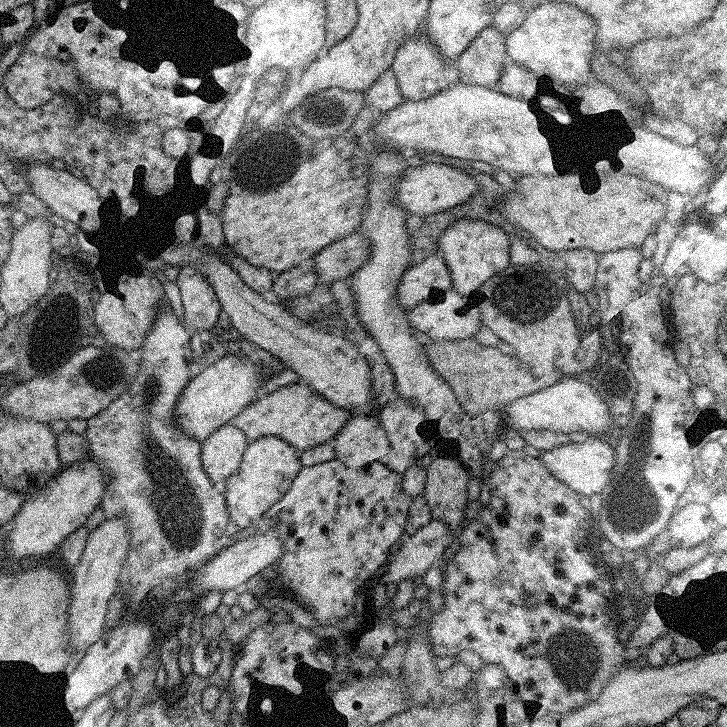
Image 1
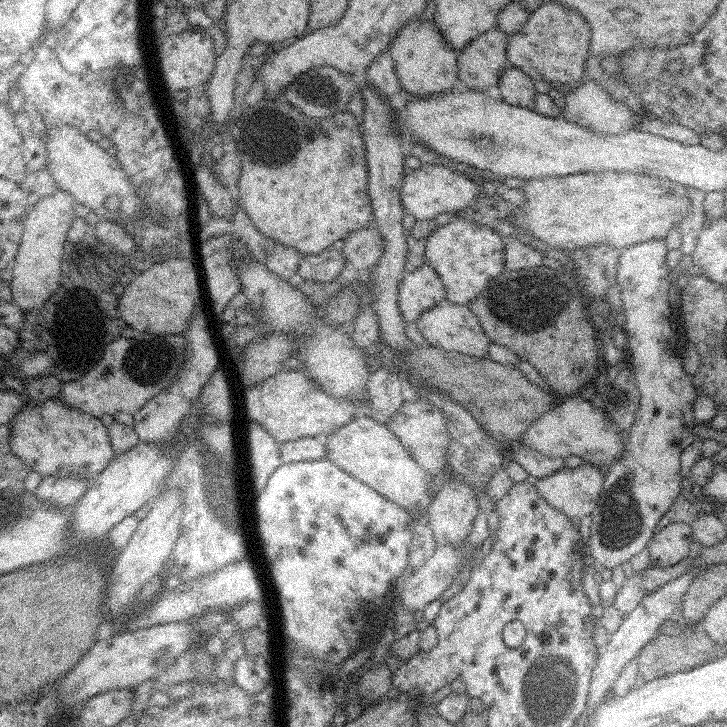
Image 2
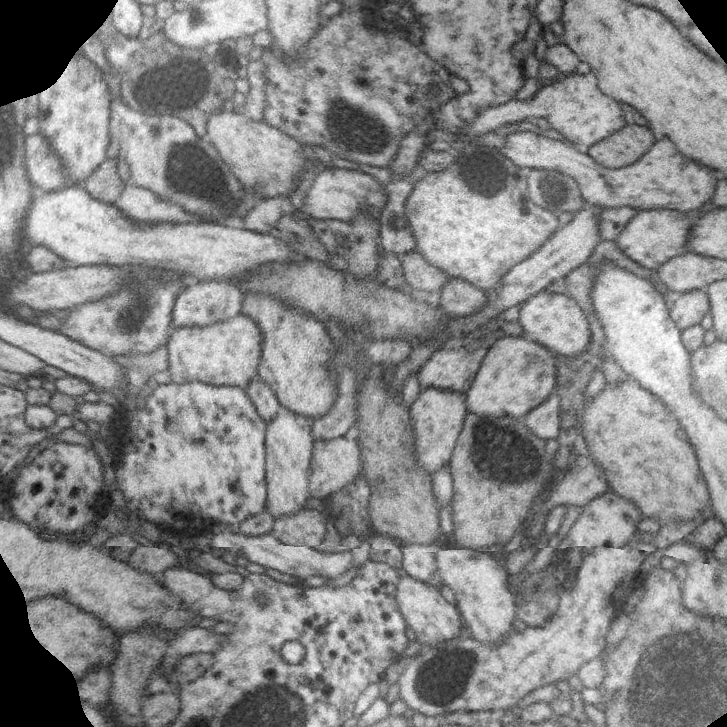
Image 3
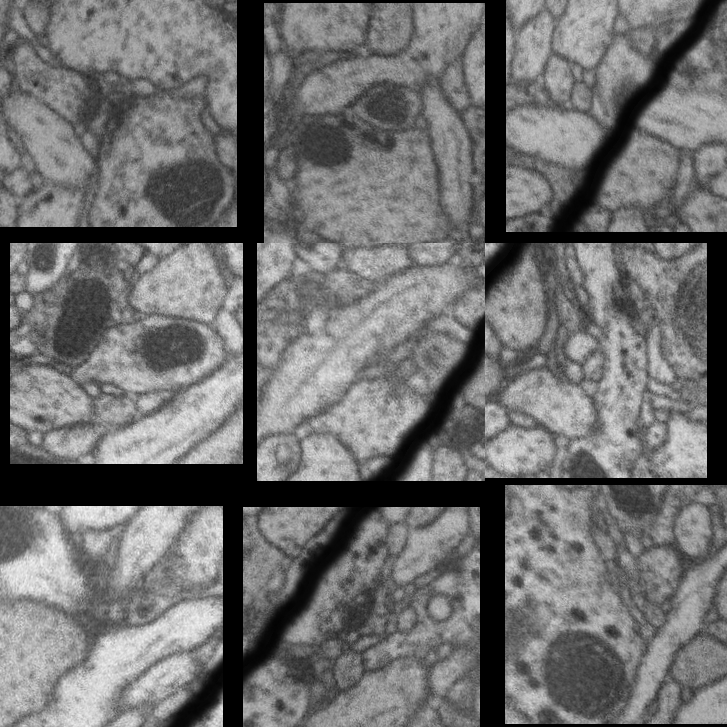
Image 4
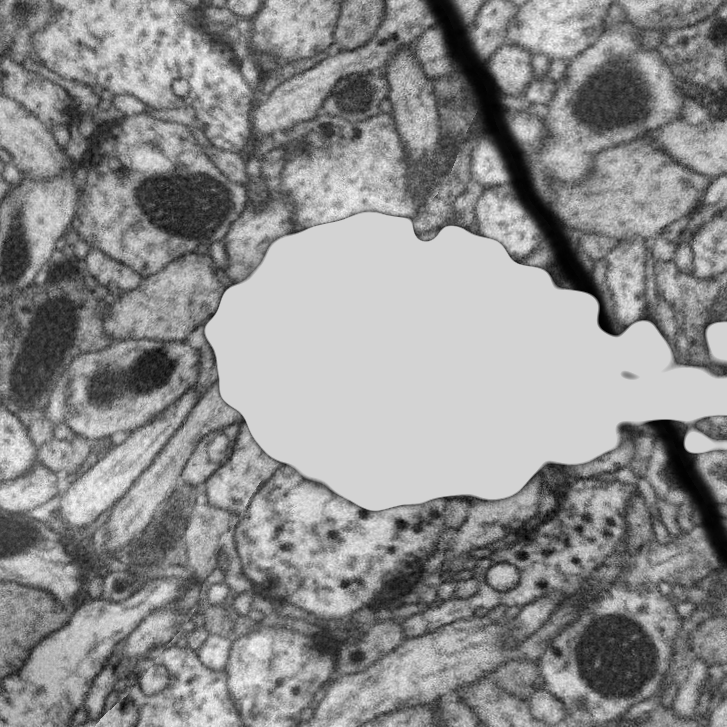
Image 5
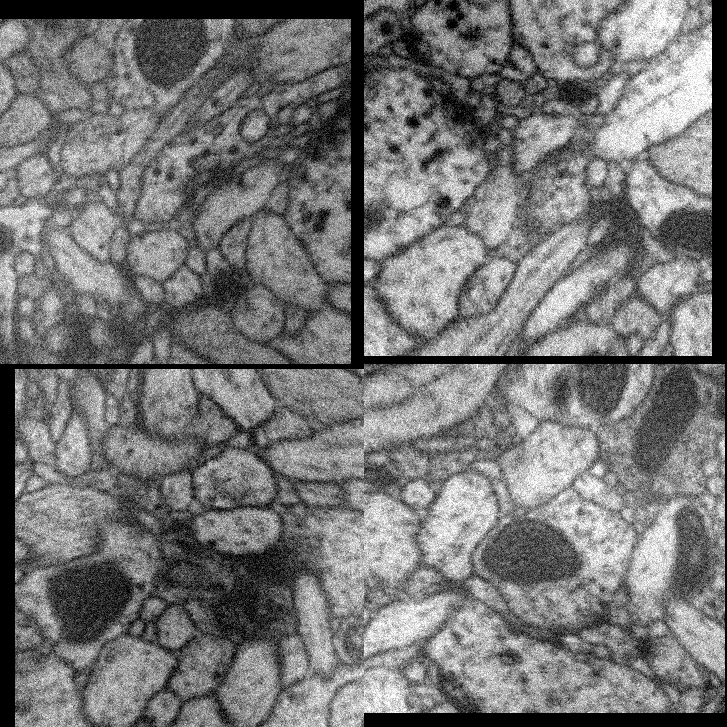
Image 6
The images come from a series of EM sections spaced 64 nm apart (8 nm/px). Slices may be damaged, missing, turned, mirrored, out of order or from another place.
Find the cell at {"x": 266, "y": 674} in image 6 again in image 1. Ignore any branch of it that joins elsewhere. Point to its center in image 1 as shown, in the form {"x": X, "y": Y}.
{"x": 422, "y": 72}

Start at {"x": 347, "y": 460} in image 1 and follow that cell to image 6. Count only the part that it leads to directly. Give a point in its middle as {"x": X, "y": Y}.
{"x": 271, "y": 256}

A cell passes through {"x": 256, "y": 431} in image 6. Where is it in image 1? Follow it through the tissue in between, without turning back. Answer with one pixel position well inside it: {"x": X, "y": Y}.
{"x": 428, "y": 279}

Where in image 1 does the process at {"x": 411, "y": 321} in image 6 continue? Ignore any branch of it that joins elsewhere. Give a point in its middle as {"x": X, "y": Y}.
{"x": 272, "y": 466}

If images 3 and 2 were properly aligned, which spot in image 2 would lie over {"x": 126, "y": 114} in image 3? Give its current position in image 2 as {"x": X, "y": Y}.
{"x": 85, "y": 390}

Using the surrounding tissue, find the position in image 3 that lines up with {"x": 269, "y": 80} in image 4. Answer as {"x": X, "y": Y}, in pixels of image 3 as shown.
{"x": 498, "y": 108}

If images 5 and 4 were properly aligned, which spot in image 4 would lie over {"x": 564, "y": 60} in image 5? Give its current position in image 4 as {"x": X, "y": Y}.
{"x": 593, "y": 63}

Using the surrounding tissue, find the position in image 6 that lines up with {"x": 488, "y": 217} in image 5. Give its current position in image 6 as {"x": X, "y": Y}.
{"x": 263, "y": 480}

